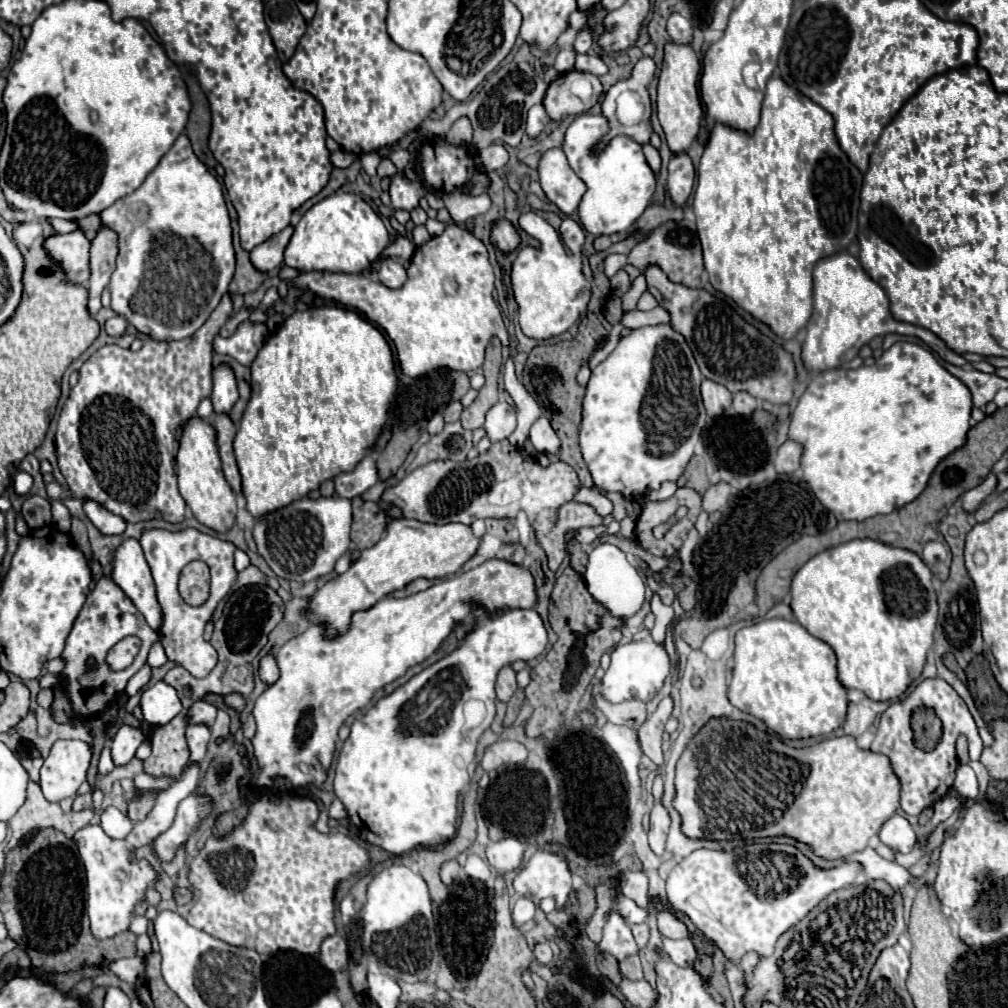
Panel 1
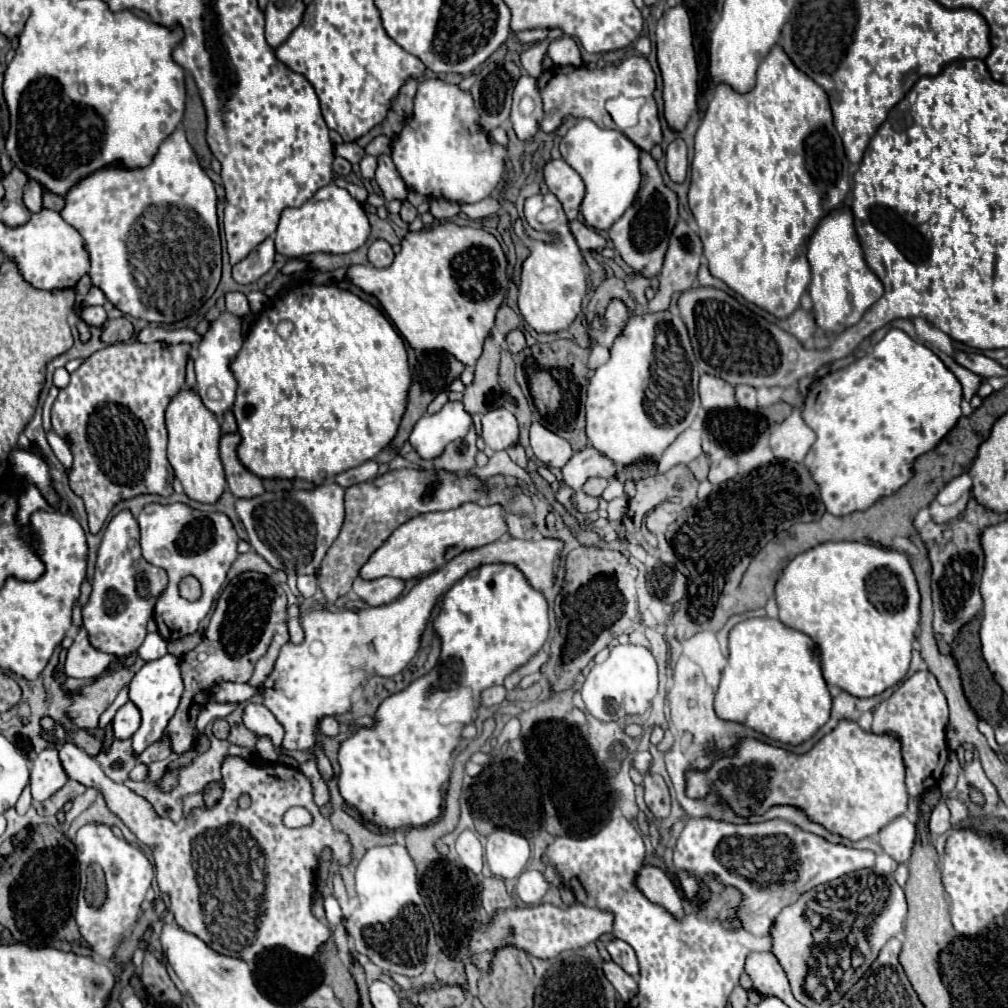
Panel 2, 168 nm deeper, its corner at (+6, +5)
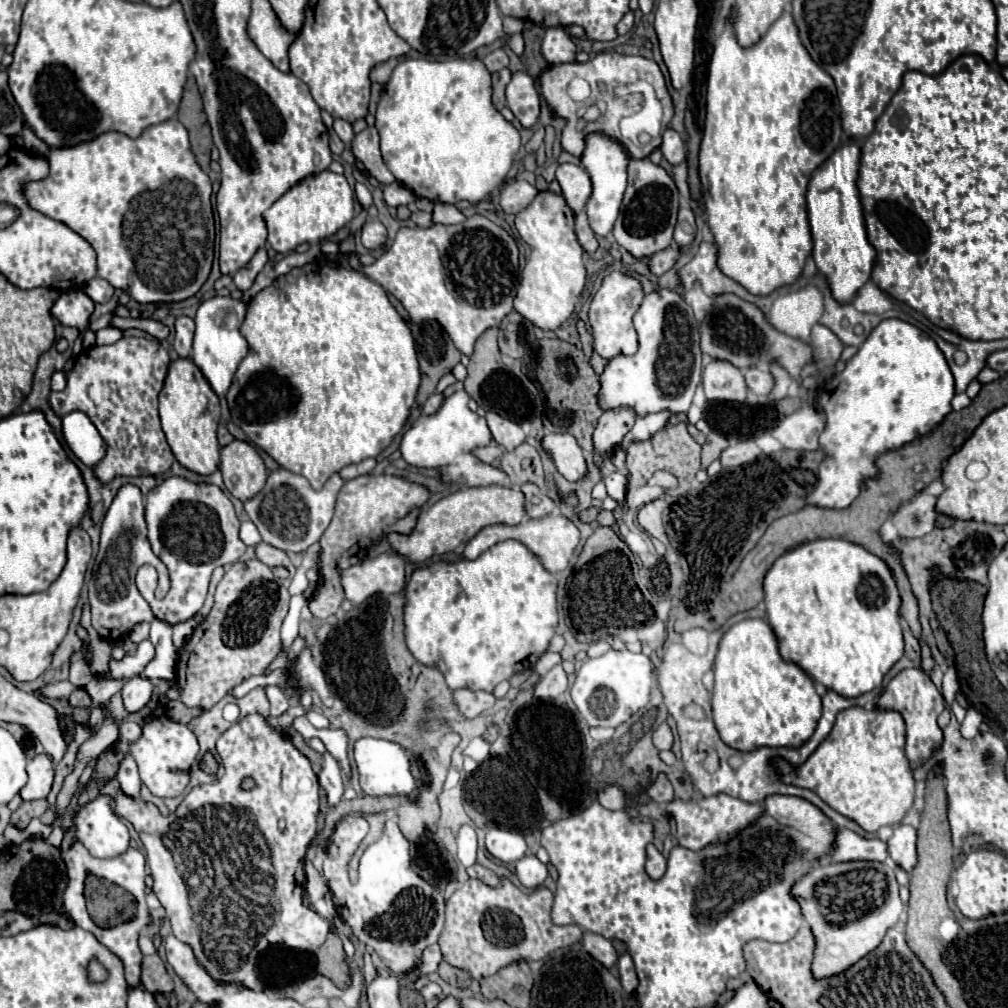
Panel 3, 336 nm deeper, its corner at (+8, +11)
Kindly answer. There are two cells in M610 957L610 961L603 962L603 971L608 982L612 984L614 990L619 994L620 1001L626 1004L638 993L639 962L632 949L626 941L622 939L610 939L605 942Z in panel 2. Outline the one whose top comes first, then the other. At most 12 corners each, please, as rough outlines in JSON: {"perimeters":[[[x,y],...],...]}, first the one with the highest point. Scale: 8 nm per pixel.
{"perimeters":[[[616,937],[605,946],[620,968],[638,977],[639,962],[632,946]],[[614,961],[603,962],[608,982],[626,1004],[638,993],[638,979]]]}

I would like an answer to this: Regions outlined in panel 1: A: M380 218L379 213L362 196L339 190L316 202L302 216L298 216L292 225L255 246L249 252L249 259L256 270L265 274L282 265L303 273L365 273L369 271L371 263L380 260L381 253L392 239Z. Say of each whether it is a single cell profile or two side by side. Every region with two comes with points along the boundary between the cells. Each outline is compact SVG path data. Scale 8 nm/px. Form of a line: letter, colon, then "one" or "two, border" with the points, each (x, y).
A: two, border (292, 224), (292, 232), (282, 255), (283, 264)

